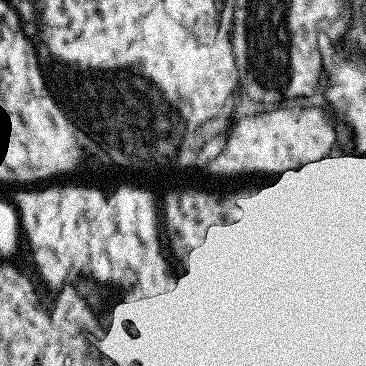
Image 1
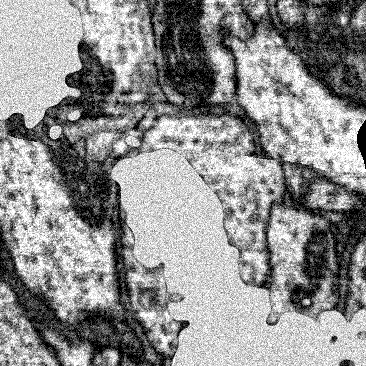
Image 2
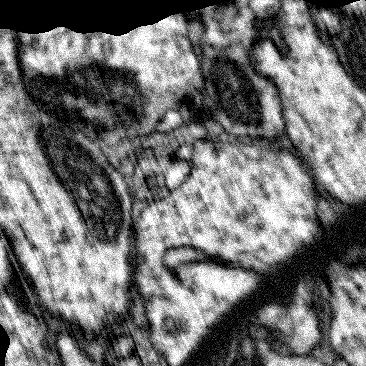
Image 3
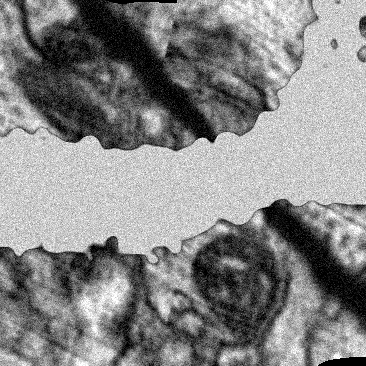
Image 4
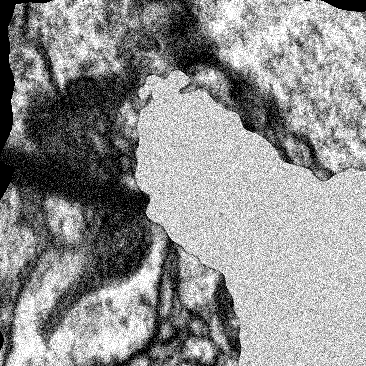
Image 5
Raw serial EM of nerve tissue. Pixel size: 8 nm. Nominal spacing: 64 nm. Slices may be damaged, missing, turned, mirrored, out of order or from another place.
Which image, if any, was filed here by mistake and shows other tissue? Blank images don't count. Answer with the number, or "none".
none

